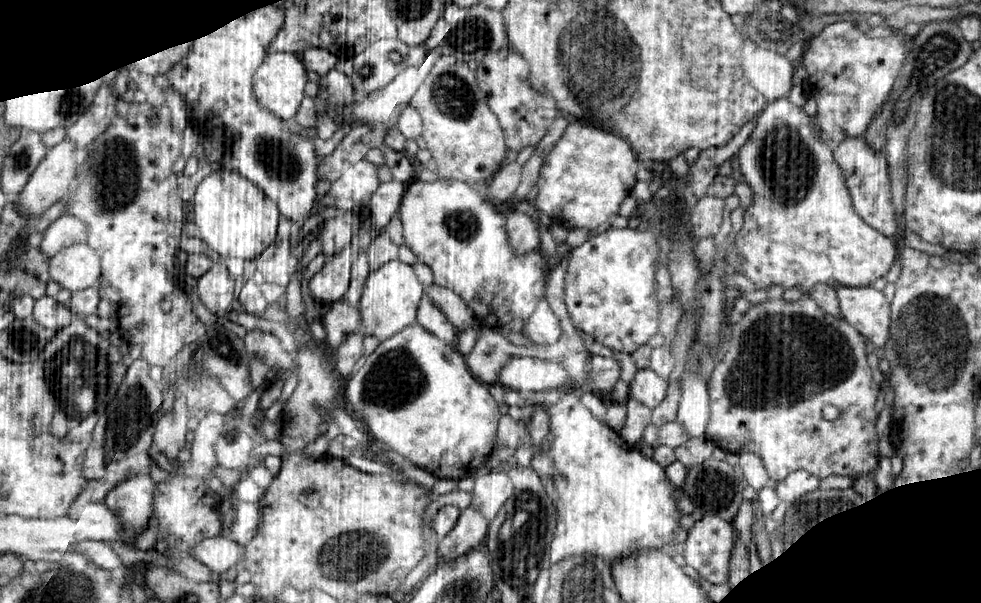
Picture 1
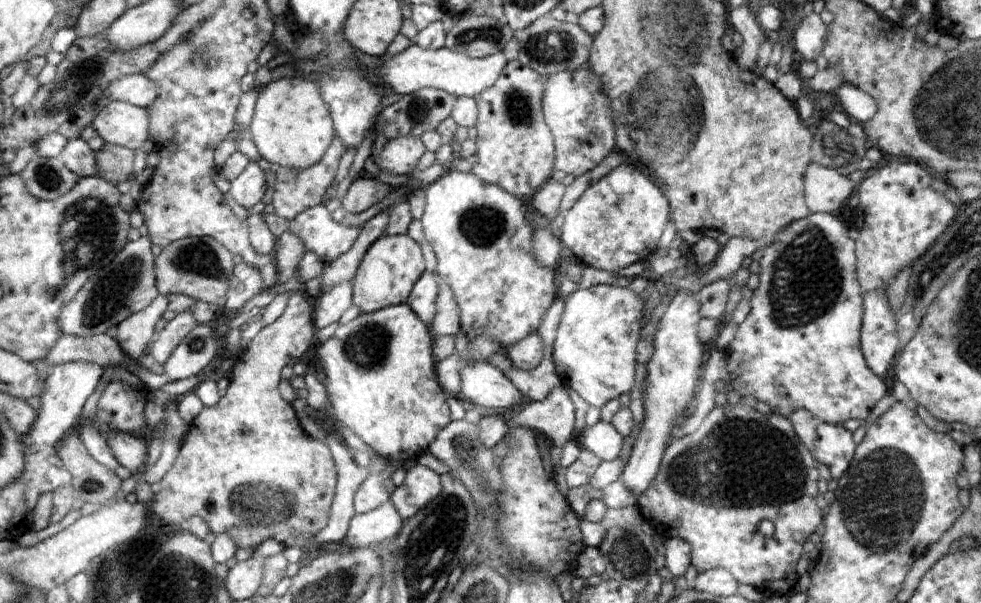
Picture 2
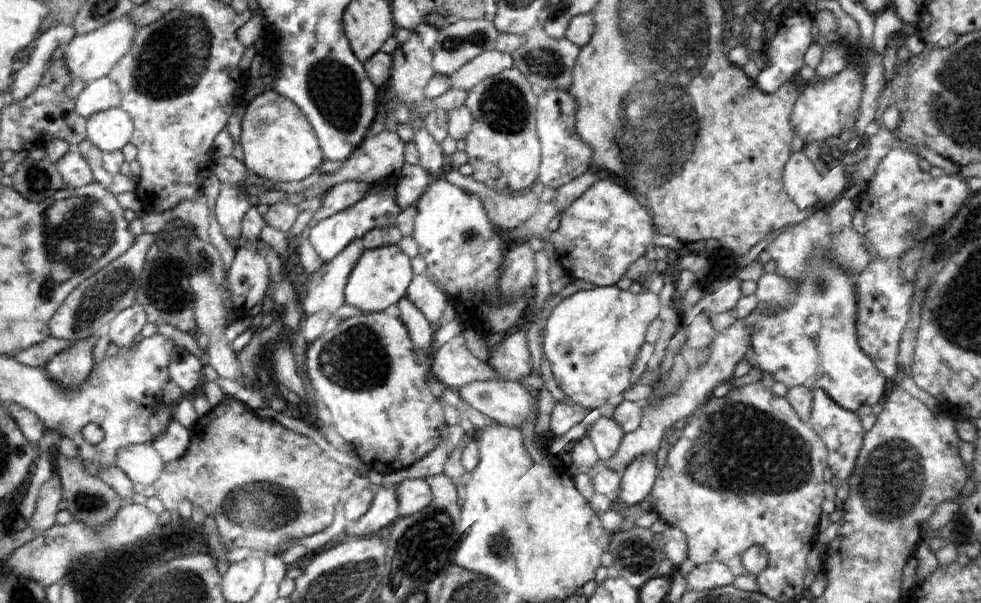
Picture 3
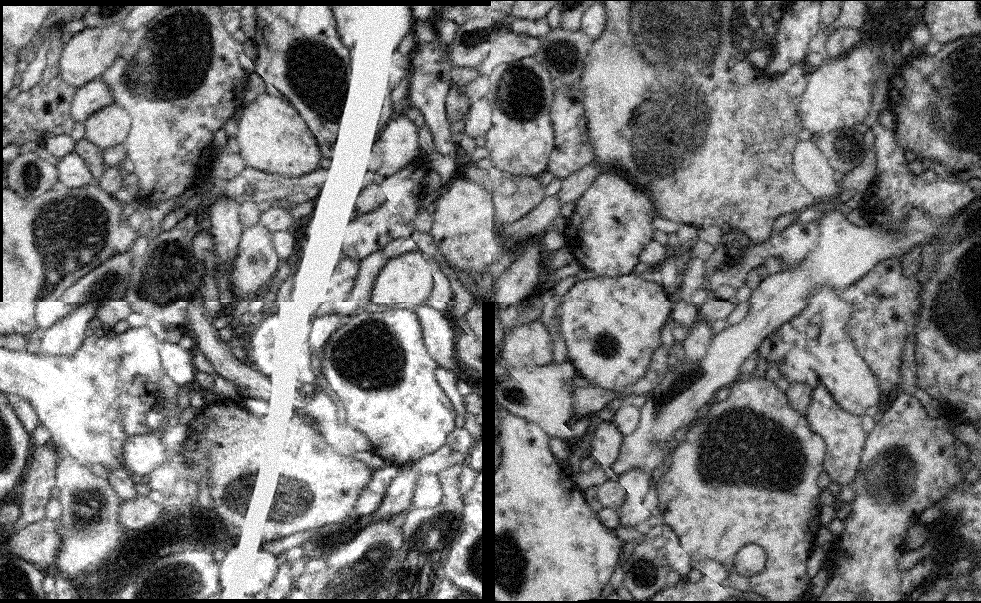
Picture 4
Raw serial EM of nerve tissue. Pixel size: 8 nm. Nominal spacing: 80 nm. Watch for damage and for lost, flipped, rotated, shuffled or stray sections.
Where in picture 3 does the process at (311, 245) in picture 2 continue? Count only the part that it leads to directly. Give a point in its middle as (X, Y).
(333, 235)

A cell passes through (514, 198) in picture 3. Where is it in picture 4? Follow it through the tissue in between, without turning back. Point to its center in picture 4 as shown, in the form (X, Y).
(514, 197)

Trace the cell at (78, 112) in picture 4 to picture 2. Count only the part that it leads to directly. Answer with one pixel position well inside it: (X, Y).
(140, 90)

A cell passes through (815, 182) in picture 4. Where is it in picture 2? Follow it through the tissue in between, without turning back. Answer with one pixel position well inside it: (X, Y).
(827, 191)

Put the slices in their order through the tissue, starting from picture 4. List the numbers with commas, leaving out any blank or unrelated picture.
4, 3, 1, 2

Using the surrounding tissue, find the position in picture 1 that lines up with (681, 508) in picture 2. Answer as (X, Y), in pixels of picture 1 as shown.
(746, 423)

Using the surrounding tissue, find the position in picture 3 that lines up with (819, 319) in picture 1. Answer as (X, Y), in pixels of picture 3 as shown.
(793, 427)

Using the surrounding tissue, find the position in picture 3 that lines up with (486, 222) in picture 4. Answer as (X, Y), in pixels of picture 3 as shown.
(470, 228)

